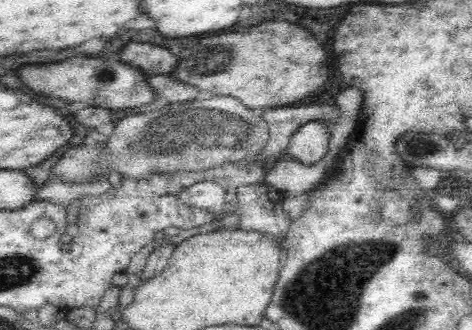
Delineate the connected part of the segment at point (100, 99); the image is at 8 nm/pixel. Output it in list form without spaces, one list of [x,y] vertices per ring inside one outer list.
[[[70,57],[50,65],[26,65],[20,69],[22,81],[38,95],[54,95],[64,101],[82,101],[80,105],[99,108],[126,109],[148,105],[156,101],[156,92],[150,88],[146,73],[122,60],[100,57]]]

